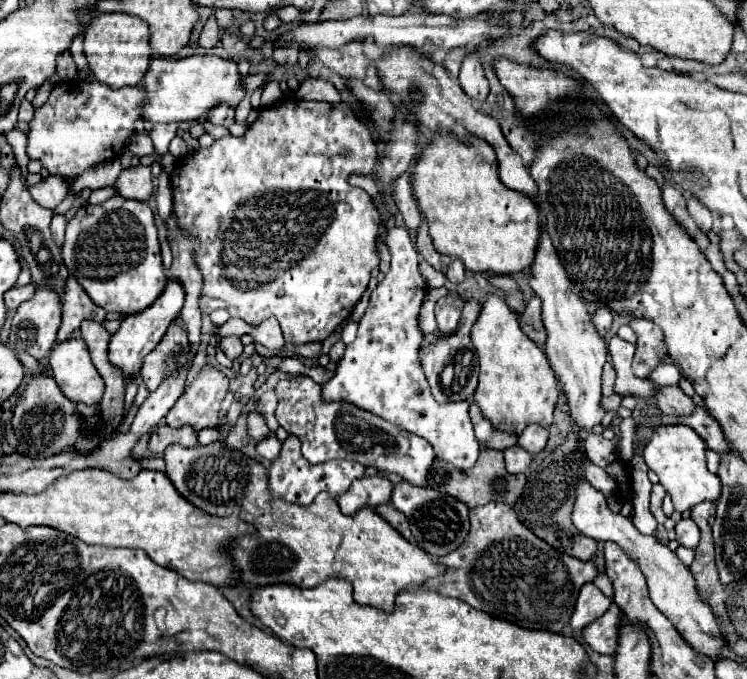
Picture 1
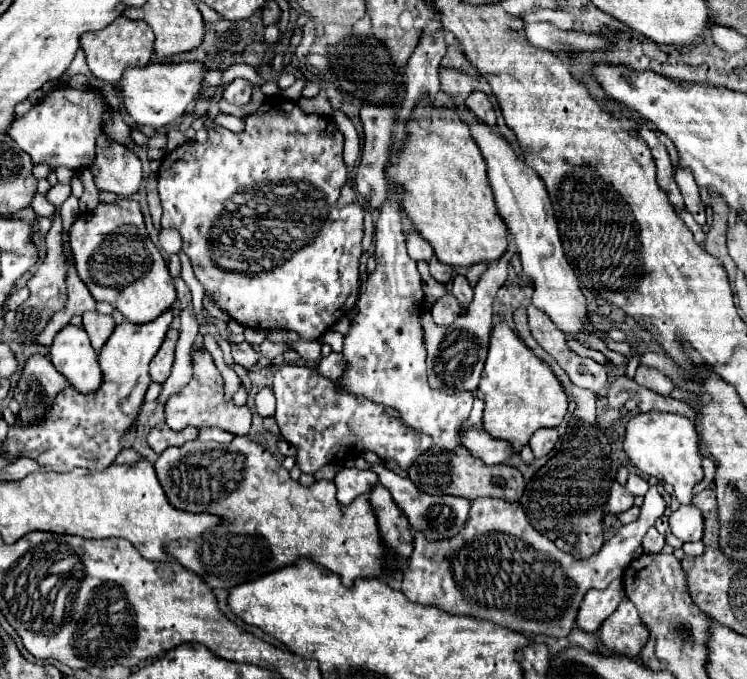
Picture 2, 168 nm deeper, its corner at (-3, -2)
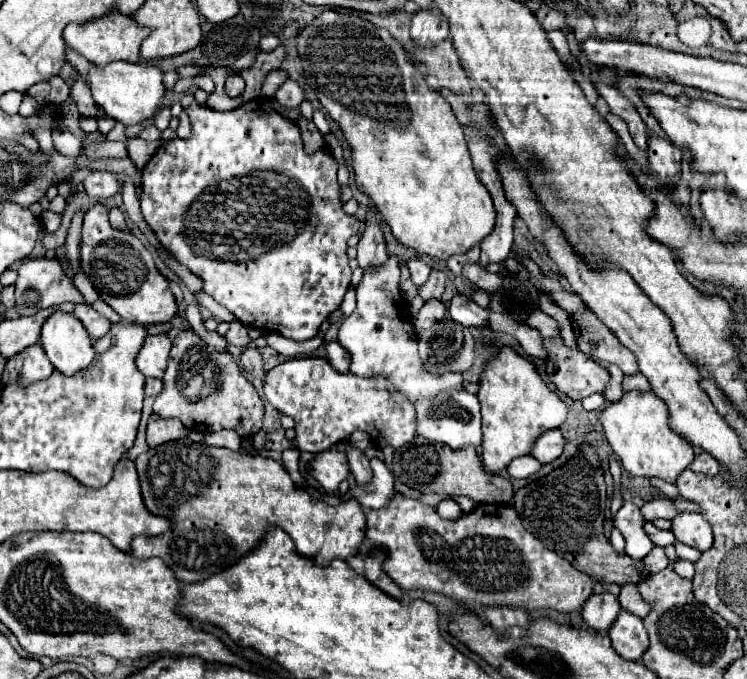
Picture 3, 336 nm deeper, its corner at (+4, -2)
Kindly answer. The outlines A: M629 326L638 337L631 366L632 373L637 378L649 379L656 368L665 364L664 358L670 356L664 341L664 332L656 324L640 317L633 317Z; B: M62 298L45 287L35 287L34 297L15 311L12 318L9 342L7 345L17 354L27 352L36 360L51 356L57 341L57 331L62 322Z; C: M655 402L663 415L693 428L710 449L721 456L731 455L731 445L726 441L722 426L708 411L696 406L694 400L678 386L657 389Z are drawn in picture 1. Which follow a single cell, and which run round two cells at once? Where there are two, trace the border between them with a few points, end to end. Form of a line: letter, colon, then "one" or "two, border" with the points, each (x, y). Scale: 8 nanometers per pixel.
A: one
B: one
C: two, border (697, 406), (693, 414), (675, 420)

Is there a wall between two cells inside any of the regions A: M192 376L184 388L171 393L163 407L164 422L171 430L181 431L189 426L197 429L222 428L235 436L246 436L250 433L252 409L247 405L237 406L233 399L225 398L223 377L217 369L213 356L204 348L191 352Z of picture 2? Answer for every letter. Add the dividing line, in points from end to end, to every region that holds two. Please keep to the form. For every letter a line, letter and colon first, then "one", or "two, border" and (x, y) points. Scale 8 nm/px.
A: one

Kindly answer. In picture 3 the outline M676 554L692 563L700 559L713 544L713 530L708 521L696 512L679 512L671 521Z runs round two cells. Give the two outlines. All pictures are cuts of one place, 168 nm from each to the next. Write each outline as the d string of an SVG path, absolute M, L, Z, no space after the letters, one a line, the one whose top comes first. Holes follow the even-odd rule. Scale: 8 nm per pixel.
M679 512L671 521L675 541L705 552L713 544L713 530L708 521L696 512Z
M675 541L675 545L676 554L678 554L682 560L688 560L695 563L697 562L697 559L700 559L703 555L702 551L693 548L693 546L682 544L682 542Z

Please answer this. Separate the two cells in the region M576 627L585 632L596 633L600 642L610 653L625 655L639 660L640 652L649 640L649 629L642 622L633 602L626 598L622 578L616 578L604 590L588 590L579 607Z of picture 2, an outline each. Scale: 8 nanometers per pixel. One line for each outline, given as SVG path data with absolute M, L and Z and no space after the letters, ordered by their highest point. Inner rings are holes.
M622 578L613 580L604 590L588 590L578 610L576 627L597 634L603 622L614 614L624 597Z
M626 597L597 633L598 639L611 654L625 655L636 660L639 660L649 635L649 629L642 622L636 606Z

